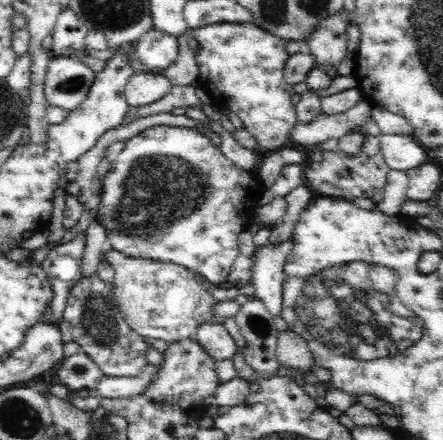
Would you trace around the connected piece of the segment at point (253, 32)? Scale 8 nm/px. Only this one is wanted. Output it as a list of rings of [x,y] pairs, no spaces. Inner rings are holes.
[[[221,22],[202,25],[188,29],[187,35],[196,41],[197,49],[193,51],[199,68],[199,84],[211,94],[214,104],[218,107],[229,107],[234,112],[254,139],[258,141],[261,153],[277,151],[288,147],[288,133],[296,123],[295,106],[292,104],[291,85],[283,78],[283,64],[287,59],[286,43],[258,28],[252,22]]]

